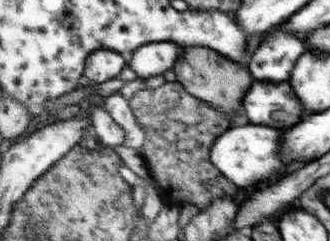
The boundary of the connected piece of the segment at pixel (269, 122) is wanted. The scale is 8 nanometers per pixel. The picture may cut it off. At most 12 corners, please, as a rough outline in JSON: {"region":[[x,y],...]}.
{"region":[[253,82],[244,118],[270,128],[299,122],[287,82]]}

